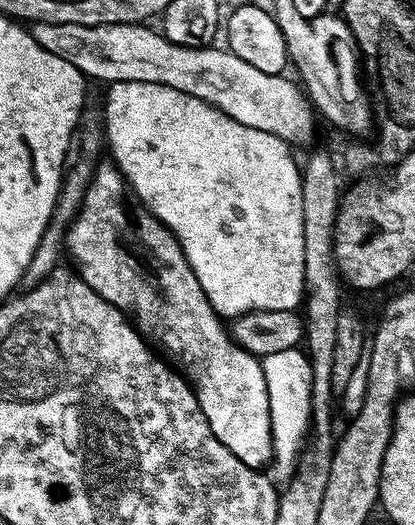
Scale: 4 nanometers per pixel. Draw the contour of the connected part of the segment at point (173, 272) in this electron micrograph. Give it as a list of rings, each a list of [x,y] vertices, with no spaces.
[[[97,164],[84,202],[68,226],[67,252],[70,257],[72,253],[73,259],[80,264],[78,272],[84,282],[94,287],[106,303],[114,303],[114,307],[123,311],[145,341],[159,347],[169,358],[176,357],[175,368],[195,389],[202,415],[206,415],[210,431],[214,431],[218,443],[234,451],[246,467],[263,470],[264,464],[267,461],[269,464],[273,456],[270,395],[261,358],[235,344],[225,322],[214,311],[210,299],[206,299],[206,291],[202,291],[202,283],[198,283],[198,275],[194,275],[176,236],[130,191],[124,174],[115,164],[104,164]]]

